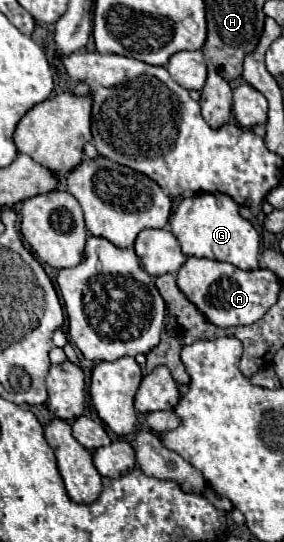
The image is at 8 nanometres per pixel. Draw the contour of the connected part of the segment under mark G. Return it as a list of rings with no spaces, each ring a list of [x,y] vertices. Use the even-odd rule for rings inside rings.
[[[201,193],[191,199],[183,199],[169,223],[183,255],[231,263],[245,271],[259,269],[259,233],[247,219],[239,215],[239,205],[229,195]]]

